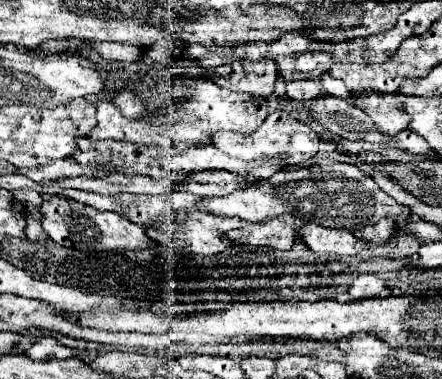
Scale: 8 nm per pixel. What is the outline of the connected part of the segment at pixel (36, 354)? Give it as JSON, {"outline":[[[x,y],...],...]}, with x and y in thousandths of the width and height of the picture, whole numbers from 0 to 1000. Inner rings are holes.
{"outline":[[[93,889],[57,931],[57,942],[84,947],[84,953],[93,953],[93,947],[156,947],[161,937],[165,937],[165,926],[152,916],[138,916],[120,889]]]}

